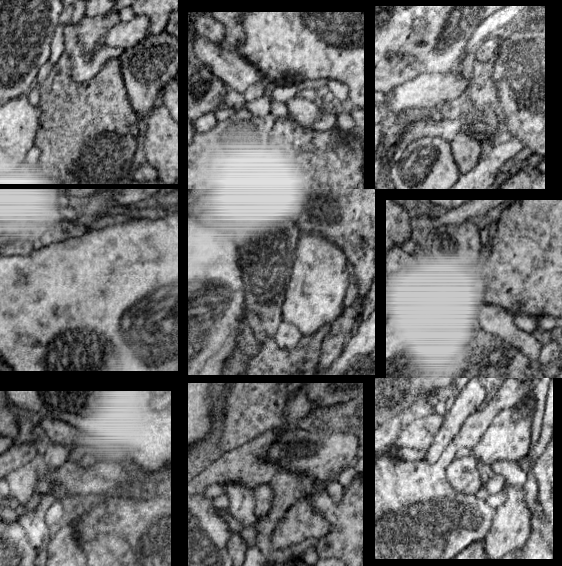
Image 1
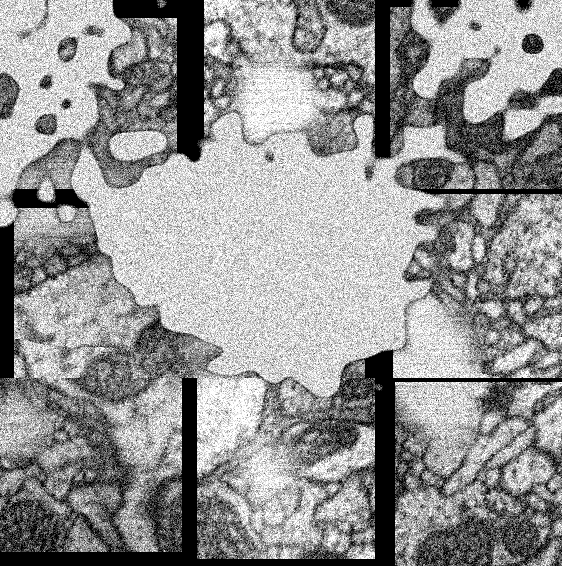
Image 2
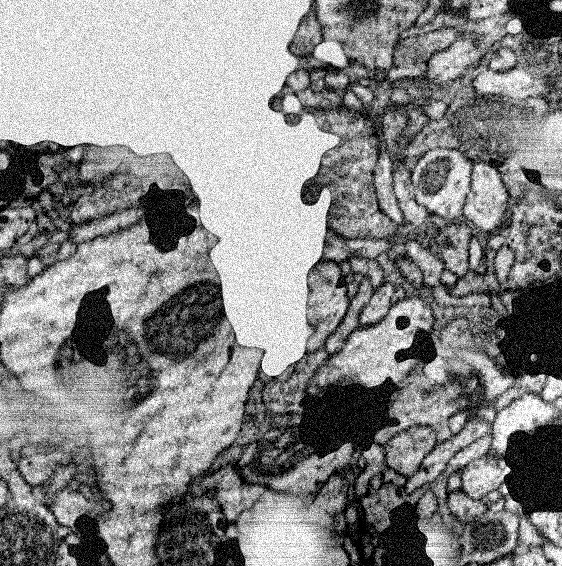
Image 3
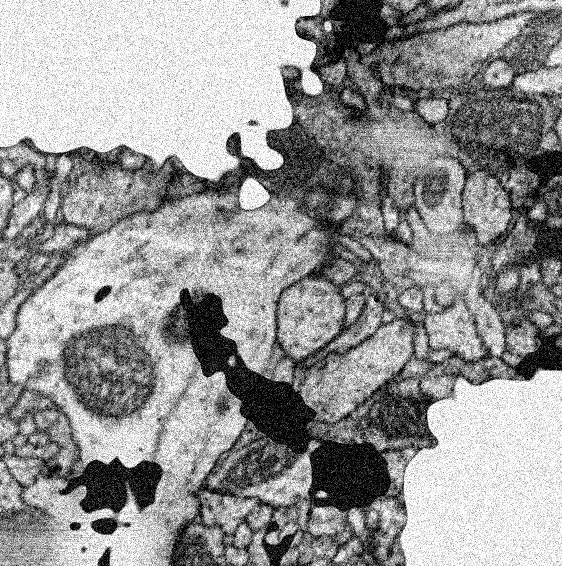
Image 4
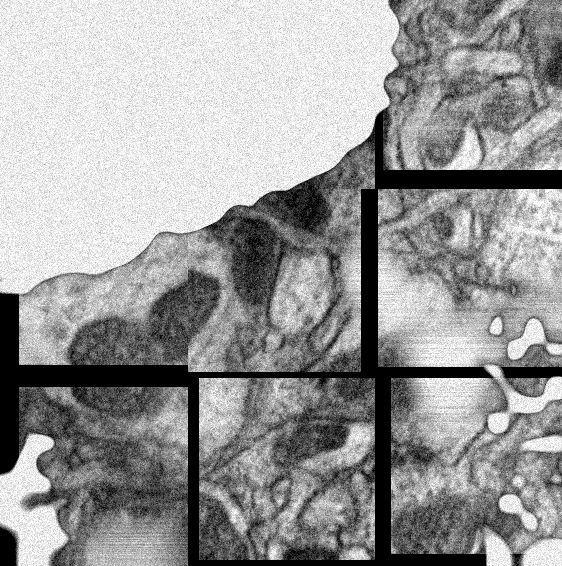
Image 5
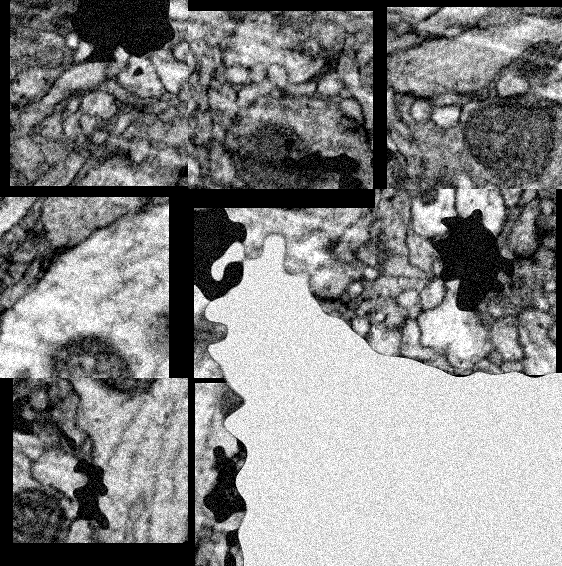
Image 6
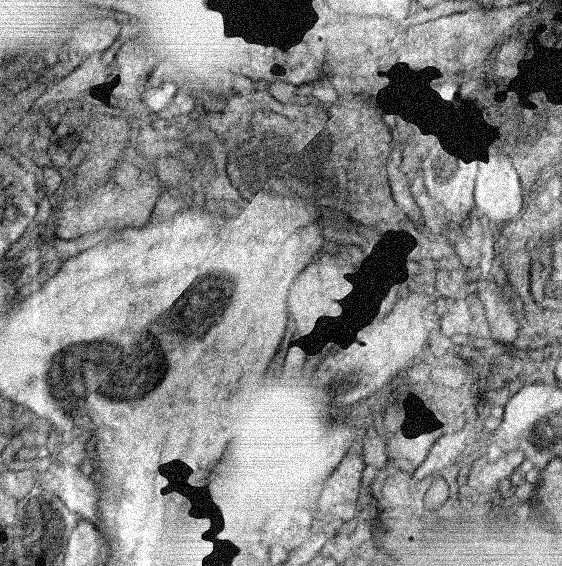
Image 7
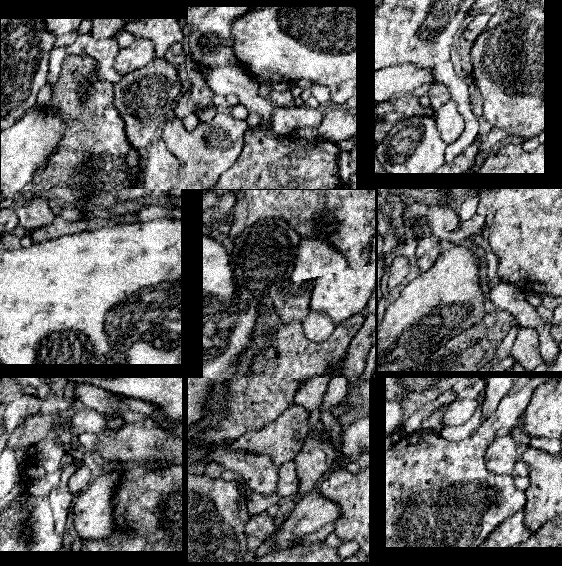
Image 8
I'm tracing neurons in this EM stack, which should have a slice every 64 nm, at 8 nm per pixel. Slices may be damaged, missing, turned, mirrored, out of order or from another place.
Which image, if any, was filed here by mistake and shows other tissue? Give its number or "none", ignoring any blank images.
none

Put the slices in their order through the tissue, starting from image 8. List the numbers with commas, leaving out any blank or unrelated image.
8, 1, 5, 2, 3, 7, 4, 6

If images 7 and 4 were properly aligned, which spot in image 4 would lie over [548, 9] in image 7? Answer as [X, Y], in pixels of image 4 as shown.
[537, 23]

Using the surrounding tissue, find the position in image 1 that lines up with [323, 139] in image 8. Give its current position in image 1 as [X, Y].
[346, 138]

